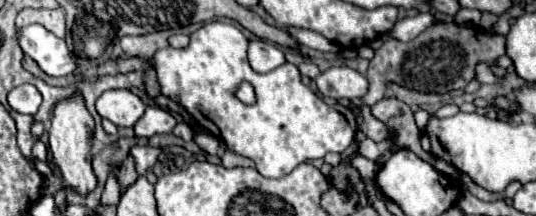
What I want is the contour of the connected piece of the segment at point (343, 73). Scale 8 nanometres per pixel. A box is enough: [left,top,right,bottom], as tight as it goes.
[315,67,367,99]

